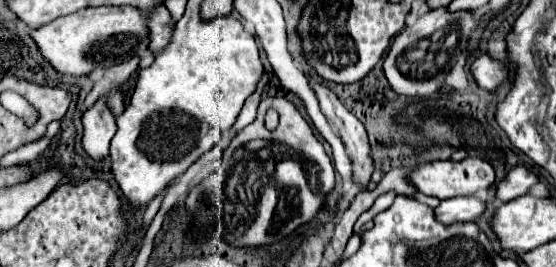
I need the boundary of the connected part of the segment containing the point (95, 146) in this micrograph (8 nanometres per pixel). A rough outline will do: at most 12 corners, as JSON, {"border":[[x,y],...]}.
{"border":[[99,99],[83,115],[81,147],[93,161],[109,157],[115,117]]}

